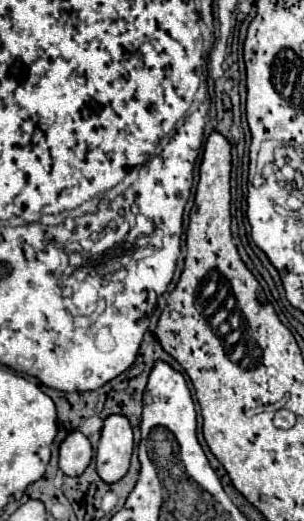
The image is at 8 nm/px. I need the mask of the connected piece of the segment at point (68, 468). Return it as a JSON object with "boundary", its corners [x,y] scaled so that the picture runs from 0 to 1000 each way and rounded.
{"boundary":[[[240,827],[201,850],[194,862],[194,900],[227,916],[260,916],[299,889],[306,862],[293,843],[266,827]]]}

